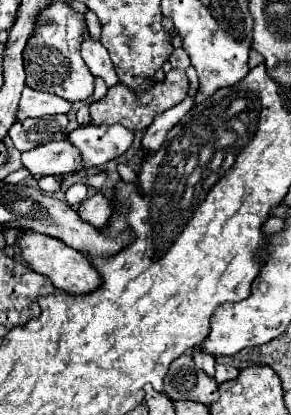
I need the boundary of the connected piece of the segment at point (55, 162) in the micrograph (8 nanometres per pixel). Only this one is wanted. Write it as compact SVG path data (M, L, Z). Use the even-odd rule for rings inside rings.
M66 139L40 145L22 153L22 165L32 175L68 175L84 169L82 155Z

